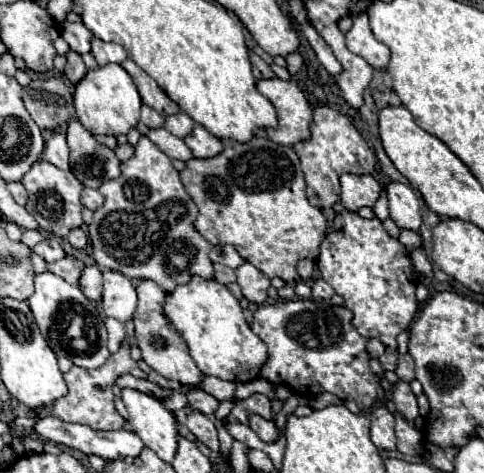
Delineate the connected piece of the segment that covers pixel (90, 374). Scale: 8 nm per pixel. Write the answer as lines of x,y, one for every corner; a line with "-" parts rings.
122,343
116,353
108,357
108,361
98,367
98,369
82,369
82,367
72,367
64,379
68,385
68,393
52,403
52,415
66,421
66,423
78,423
86,427
94,427
94,431
116,431
124,427
122,415
114,407
114,393
112,387
116,379
124,373
134,373
134,377
148,377
138,363
130,357
130,345

